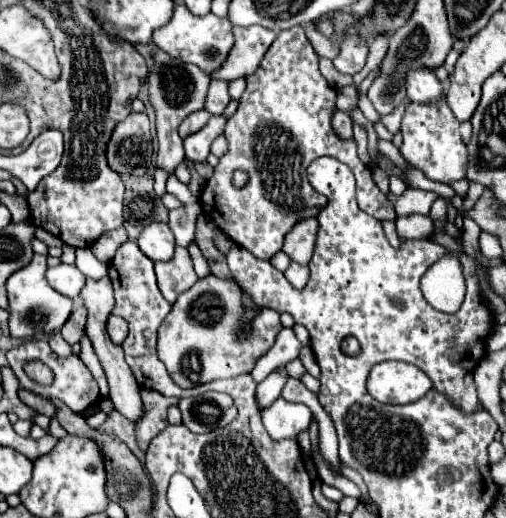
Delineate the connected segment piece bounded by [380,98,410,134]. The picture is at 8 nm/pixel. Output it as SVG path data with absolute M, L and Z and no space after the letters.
M406 98L400 106L396 106L396 110L394 110L392 114L386 114L386 116L380 118L380 120L384 122L384 126L386 126L392 134L396 134L396 132L400 130L400 122L402 122L402 116L404 116L404 112L406 112L406 104L410 104L408 98Z

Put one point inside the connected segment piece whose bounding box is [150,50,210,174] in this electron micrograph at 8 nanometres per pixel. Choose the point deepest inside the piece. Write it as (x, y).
(176, 89)

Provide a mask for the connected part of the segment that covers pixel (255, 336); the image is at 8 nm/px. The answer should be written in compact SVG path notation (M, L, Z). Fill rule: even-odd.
M208 274L190 290L182 292L158 328L158 358L172 374L172 380L180 388L192 388L218 378L232 378L252 372L256 360L272 348L278 332L282 330L280 314L276 310L262 308L254 320L248 322L248 326L244 326L242 318L242 294L232 278L218 278ZM240 324L248 328L242 332L242 340L238 338Z

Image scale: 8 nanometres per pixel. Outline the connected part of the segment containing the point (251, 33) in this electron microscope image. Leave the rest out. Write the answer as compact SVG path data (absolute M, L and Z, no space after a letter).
M234 26L234 46L226 58L226 62L220 66L220 70L214 70L210 74L212 80L236 80L240 76L254 74L270 48L270 44L276 40L276 32L262 28L262 26L250 26L248 30Z

